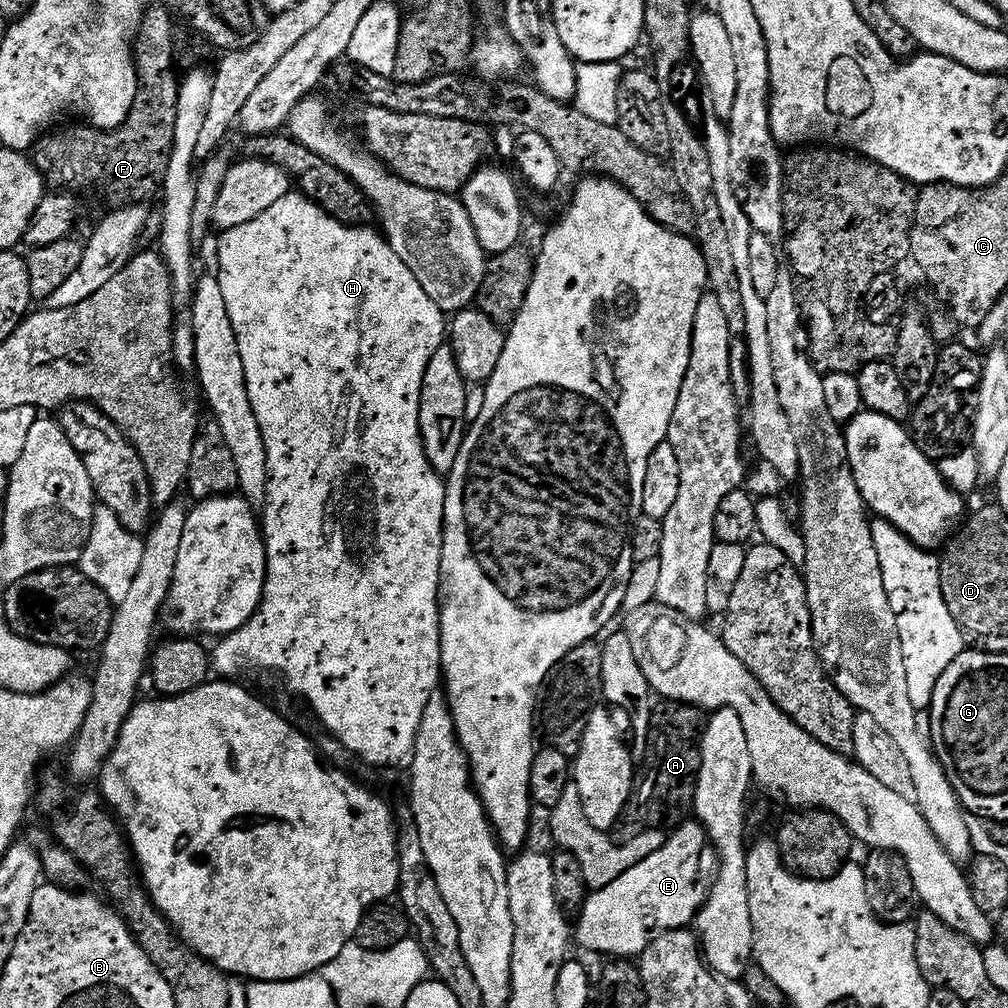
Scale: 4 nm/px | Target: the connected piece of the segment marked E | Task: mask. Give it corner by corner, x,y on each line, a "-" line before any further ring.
685,819
683,822
677,823
675,827
671,829
668,841
665,842
661,848
653,850
649,856
641,855
637,859
635,864
632,864
628,870
622,873
621,876
616,876
614,882
610,882
605,888
597,888
589,891
582,907
579,909
576,924
574,920
574,940
578,942
584,948
589,948
592,952
610,952
610,956
614,958
636,958
639,957
654,939
654,934
659,933
661,930
671,930
674,928
684,928
685,926
691,925
696,919
696,913
699,912
700,907
704,904
704,897
706,895
705,889
700,889
700,855
704,852
704,844
706,848
706,833
703,824
697,822
695,819

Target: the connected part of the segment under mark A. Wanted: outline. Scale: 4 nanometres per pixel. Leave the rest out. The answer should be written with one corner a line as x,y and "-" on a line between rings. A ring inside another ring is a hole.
664,700
653,707
650,730
646,733
648,745
644,748
644,765
641,768
639,765
632,793
624,807
623,823
640,832
647,828
668,830
685,815
683,812
687,808
689,811
693,807
702,766
700,743
705,720
705,713
697,705
686,704
683,700

